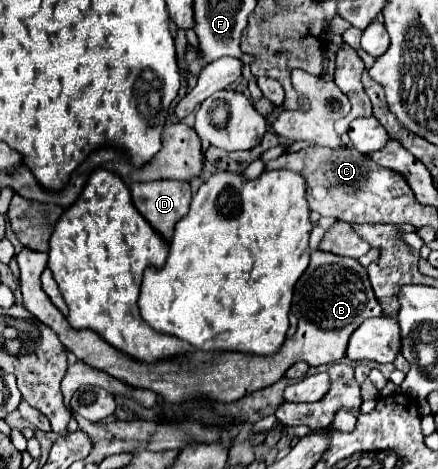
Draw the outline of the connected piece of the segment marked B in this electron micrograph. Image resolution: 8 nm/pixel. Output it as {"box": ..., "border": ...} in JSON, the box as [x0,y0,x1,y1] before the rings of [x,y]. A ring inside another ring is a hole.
{"box":[16,249,384,403],"border":[[[22,249],[16,255],[20,265],[20,283],[24,295],[24,307],[44,325],[58,333],[62,345],[70,349],[80,361],[106,371],[108,375],[124,381],[136,389],[148,389],[160,395],[168,403],[184,403],[194,399],[208,399],[208,401],[224,401],[232,403],[240,397],[264,389],[278,379],[284,377],[284,371],[294,365],[296,361],[306,361],[308,365],[330,365],[346,357],[348,339],[362,325],[364,319],[382,317],[384,311],[370,287],[366,269],[348,257],[328,255],[324,251],[314,251],[308,269],[298,279],[294,289],[292,311],[298,317],[296,333],[284,341],[284,345],[270,357],[262,355],[248,355],[238,351],[194,351],[186,355],[178,355],[172,359],[156,361],[156,363],[138,363],[118,349],[110,347],[98,333],[94,331],[76,331],[70,327],[66,317],[54,307],[54,303],[46,297],[40,285],[40,275],[48,265],[48,253],[34,253],[30,249]]]}

